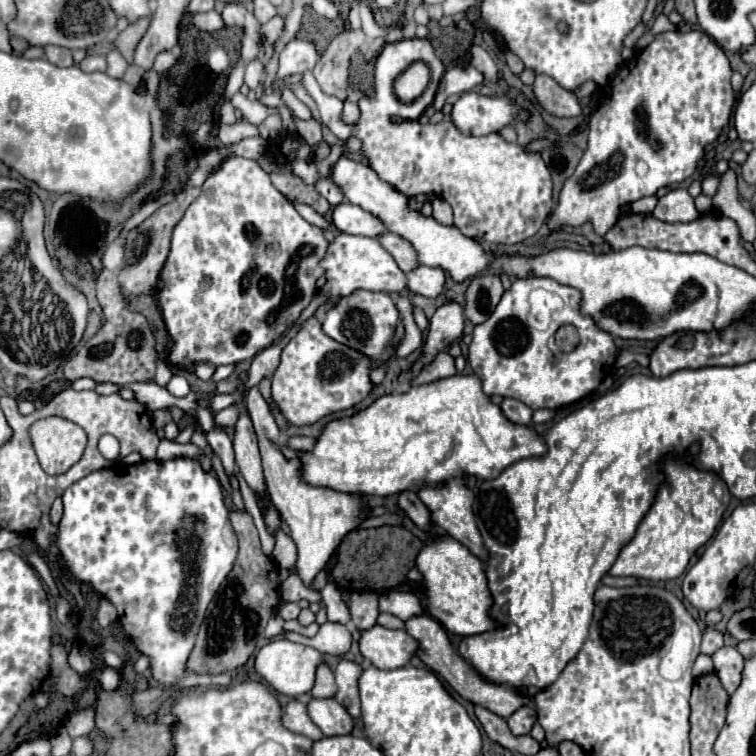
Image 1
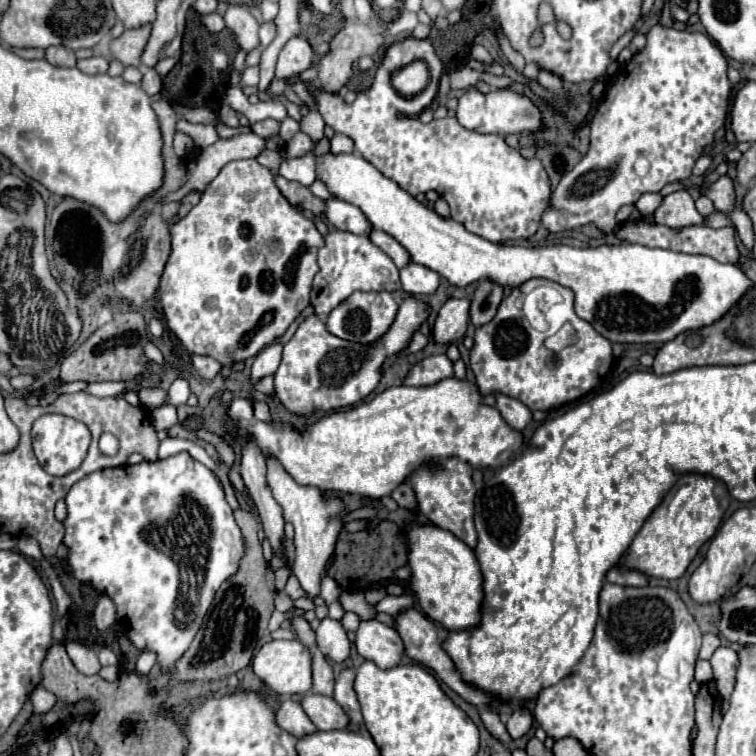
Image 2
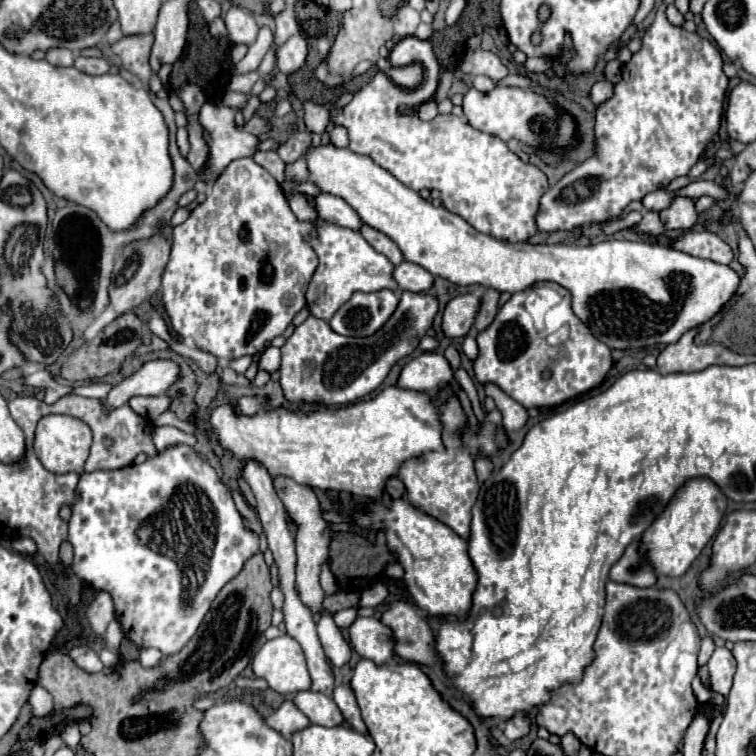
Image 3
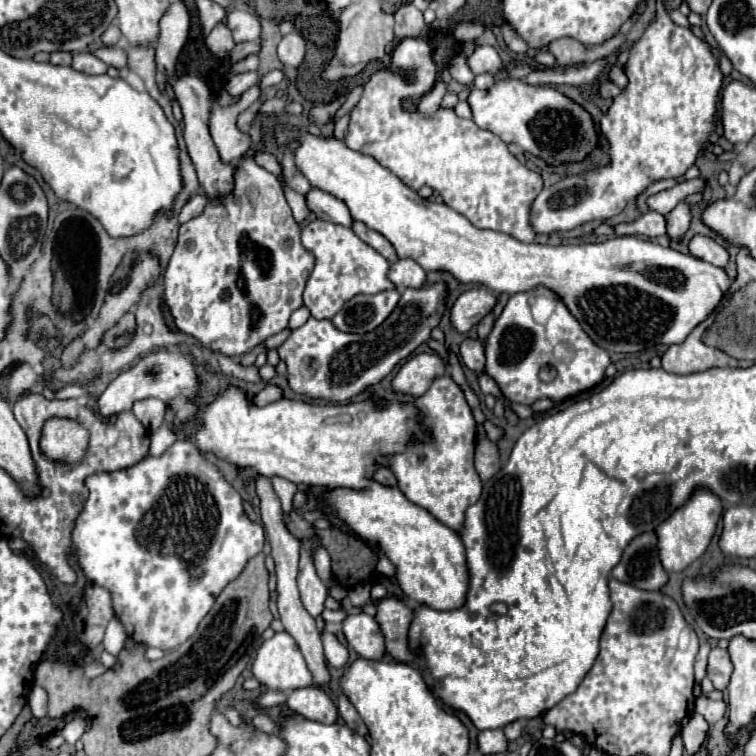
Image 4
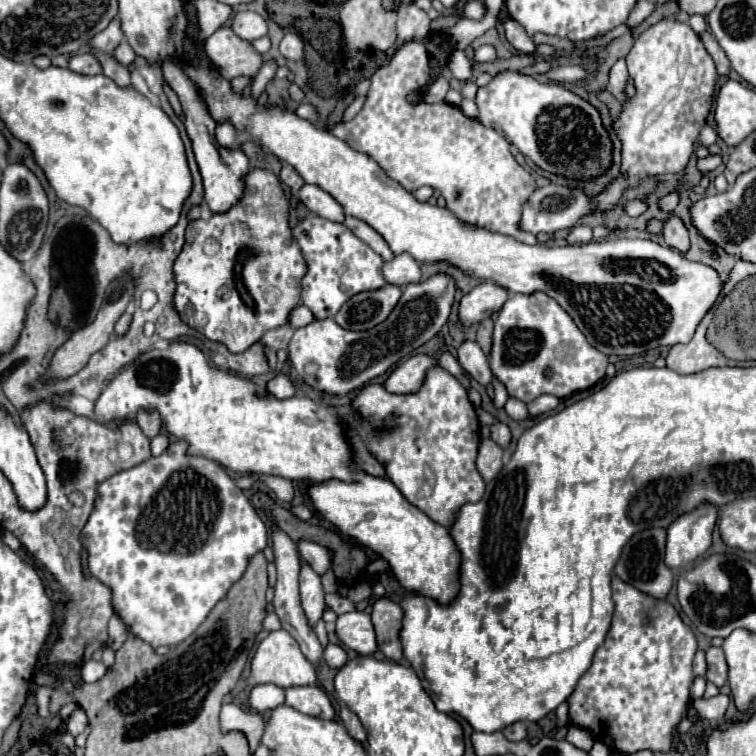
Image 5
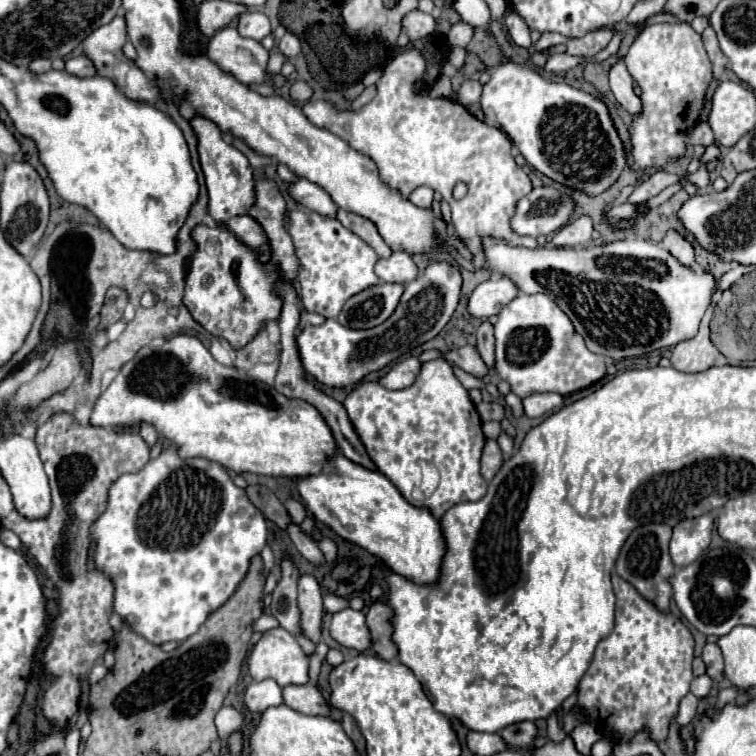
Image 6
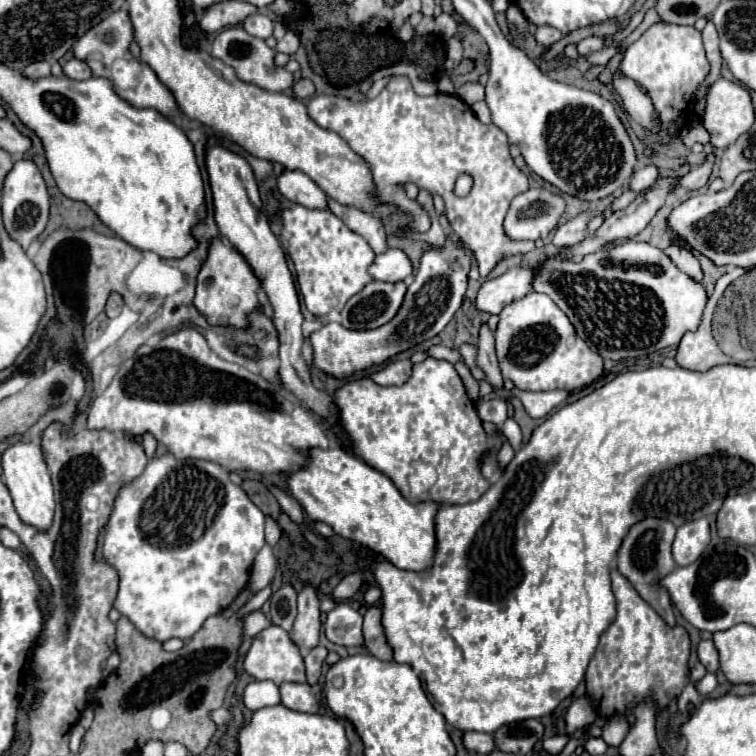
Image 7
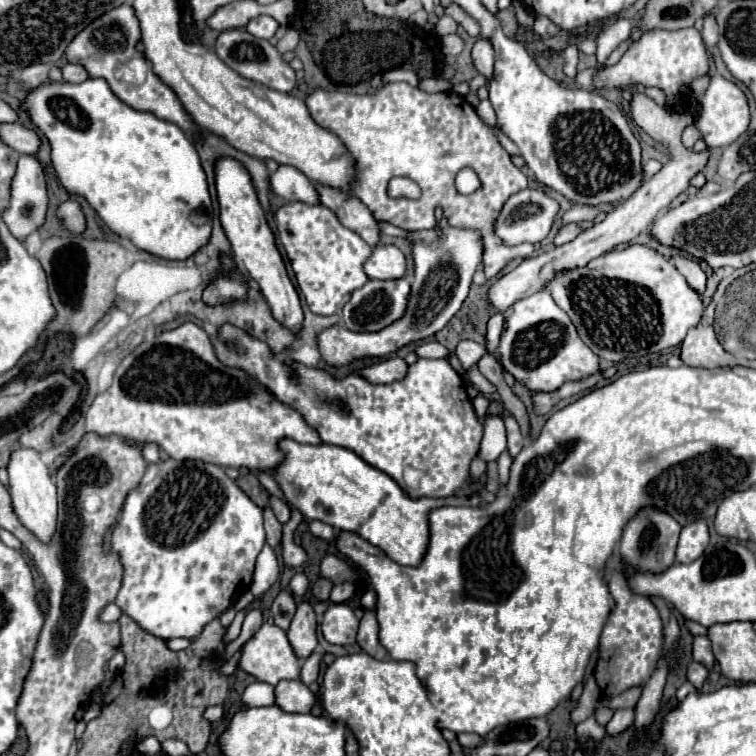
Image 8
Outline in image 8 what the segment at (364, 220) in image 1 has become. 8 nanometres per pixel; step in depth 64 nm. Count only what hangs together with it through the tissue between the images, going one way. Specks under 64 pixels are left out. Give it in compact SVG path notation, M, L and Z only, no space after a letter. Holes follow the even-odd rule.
M280 164L274 174L270 174L270 188L276 196L288 200L288 202L306 202L306 204L316 204L318 194L312 186L312 182L294 166L284 166Z

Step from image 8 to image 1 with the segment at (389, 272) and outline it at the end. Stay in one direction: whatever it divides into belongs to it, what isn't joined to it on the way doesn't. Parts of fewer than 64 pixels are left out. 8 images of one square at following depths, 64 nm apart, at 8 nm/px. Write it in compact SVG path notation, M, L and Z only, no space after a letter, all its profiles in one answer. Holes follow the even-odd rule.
M418 266L406 274L408 290L426 298L436 298L444 288L444 280L446 274L440 268L430 266Z

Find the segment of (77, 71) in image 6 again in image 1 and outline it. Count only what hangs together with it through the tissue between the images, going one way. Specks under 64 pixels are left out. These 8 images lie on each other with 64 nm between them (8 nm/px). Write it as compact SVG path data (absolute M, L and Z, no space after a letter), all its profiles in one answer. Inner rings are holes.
M86 56L78 66L84 72L106 72L106 56Z

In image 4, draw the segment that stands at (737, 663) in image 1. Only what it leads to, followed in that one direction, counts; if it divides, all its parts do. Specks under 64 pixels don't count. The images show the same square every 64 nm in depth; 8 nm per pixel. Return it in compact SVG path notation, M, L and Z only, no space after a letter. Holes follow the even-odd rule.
M712 648L708 656L708 678L712 680L716 690L724 690L730 682L732 674L732 662L726 650L722 648Z

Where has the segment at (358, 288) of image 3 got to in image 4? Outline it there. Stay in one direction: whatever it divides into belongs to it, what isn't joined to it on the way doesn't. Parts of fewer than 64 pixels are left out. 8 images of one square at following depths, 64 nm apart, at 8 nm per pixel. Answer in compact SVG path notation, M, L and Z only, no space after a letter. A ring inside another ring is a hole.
M316 218L302 226L300 236L302 246L316 258L304 290L304 306L308 306L314 318L334 318L334 314L356 294L378 294L394 288L386 276L390 262L362 242L350 228Z

